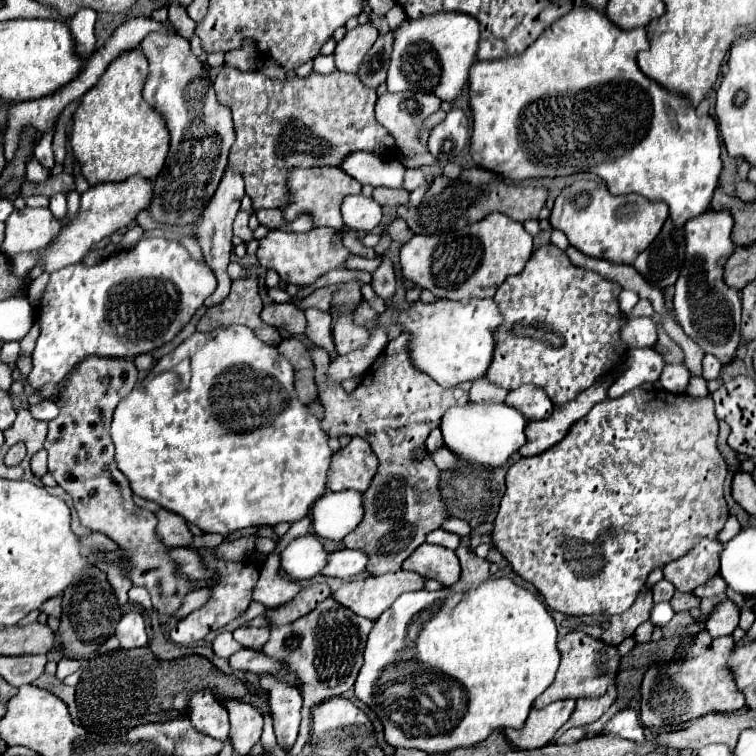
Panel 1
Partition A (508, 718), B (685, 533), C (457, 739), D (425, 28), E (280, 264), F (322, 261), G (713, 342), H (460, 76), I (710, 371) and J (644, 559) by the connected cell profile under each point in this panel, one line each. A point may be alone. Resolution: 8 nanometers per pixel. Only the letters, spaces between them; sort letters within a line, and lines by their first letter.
A C
B J
D H
E F
G
I

